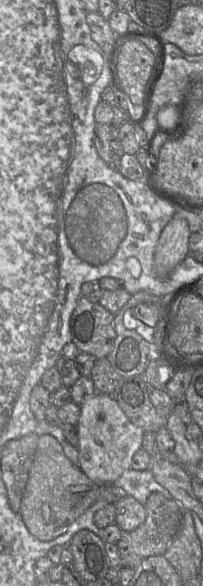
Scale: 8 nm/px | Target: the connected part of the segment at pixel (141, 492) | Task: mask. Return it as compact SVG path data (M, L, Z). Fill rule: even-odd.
M128 469L111 485L120 489L123 494L134 497L144 506L153 492L159 492L167 499L173 499L172 494L156 482L150 469L143 471Z

